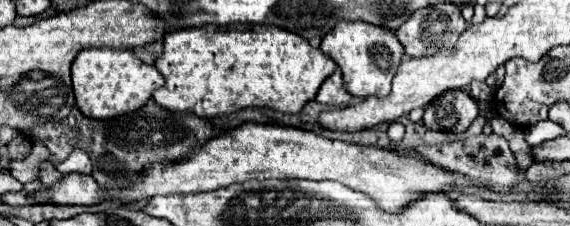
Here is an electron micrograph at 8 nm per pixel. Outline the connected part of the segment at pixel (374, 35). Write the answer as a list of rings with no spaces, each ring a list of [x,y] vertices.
[[[341,22],[321,42],[321,50],[331,56],[343,72],[345,90],[353,96],[387,96],[391,92],[391,80],[401,64],[403,46],[397,36],[381,26],[367,22]]]

